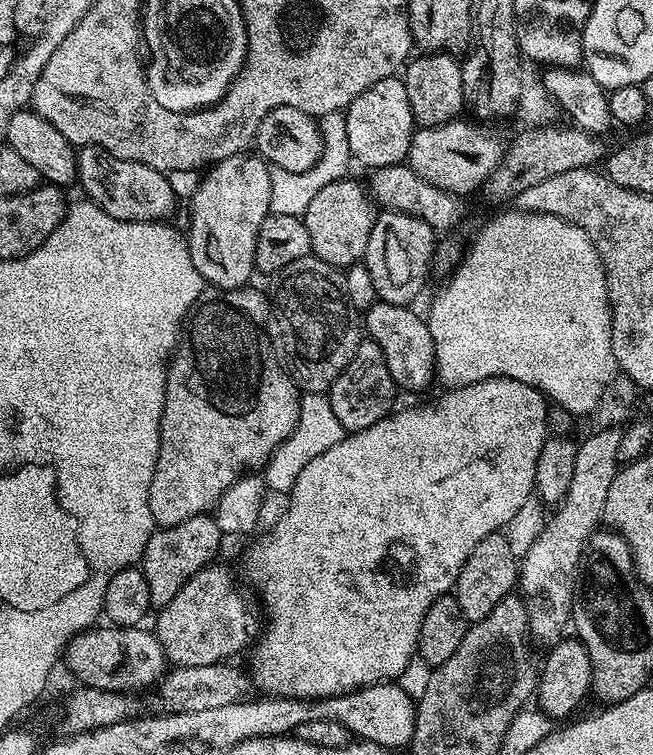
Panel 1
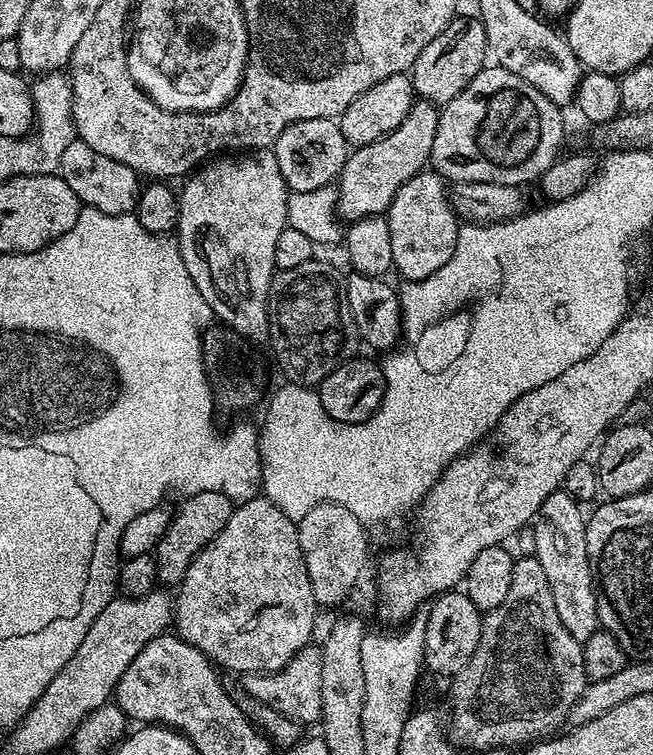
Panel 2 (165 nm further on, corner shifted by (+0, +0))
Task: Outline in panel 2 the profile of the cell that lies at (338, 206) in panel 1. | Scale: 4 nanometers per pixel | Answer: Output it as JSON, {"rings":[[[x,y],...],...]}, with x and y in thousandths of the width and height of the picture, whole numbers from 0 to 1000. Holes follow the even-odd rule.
{"rings":[[[639,131],[628,151],[616,156],[616,167],[608,167],[605,172],[597,172],[597,177],[579,183],[579,188],[541,195],[521,228],[515,254],[516,282],[533,294],[564,286],[587,287],[614,246],[629,233],[637,233],[657,221],[672,162],[674,143],[655,132]]]}

